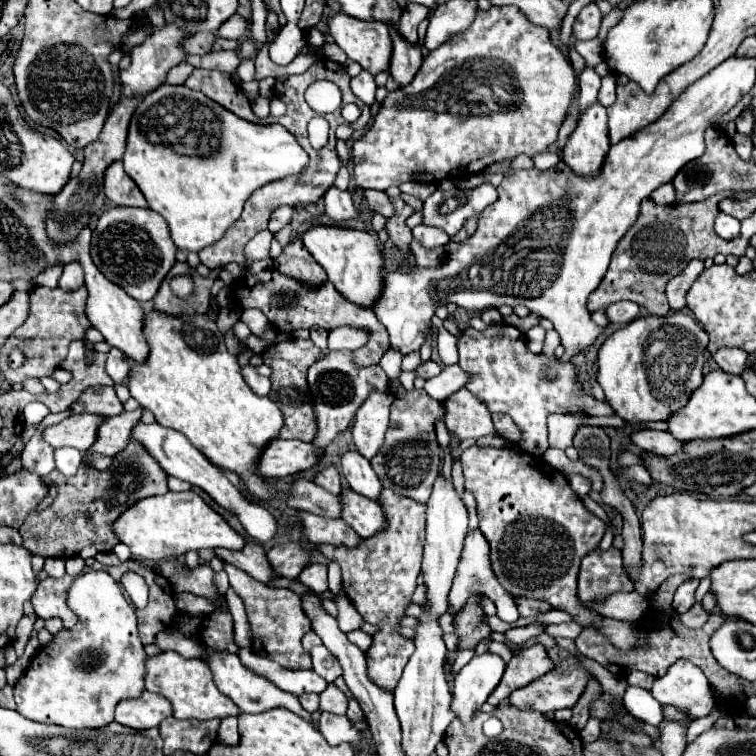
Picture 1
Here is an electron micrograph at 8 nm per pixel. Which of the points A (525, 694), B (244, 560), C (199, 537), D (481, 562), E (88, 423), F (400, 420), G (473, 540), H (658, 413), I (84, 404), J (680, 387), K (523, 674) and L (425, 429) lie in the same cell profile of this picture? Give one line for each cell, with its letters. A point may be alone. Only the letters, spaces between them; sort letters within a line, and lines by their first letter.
A
B
C
D G
E
F L
H J
I
K

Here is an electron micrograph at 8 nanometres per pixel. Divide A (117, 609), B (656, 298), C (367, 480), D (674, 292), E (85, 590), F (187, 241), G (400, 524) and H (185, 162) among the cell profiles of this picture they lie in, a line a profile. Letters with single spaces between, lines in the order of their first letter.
A E
B
C
D
F H
G

